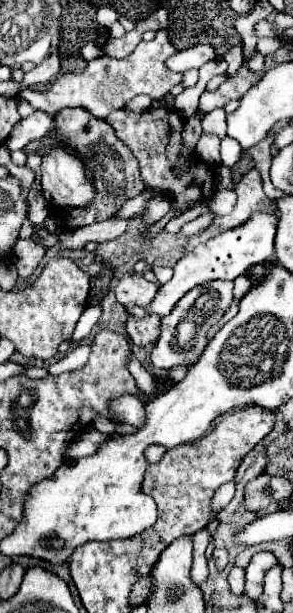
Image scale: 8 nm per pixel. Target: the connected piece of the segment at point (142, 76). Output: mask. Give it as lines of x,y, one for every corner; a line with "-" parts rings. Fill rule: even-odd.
157,32
151,42
141,42
129,56
125,58
109,58
101,56
91,62
87,62
87,68
81,74
61,74
57,76
47,90
35,92
31,88
25,88
21,92
21,98
25,98
33,108
43,110
47,114
55,114
61,108
75,108
83,106
87,112
91,112
95,118
105,120
109,112
123,108
129,100
133,100
139,94
149,94
153,100
159,100
163,94
167,94
175,84
183,80
183,74
171,72
165,64
169,56
177,54
177,48
171,46
167,32

